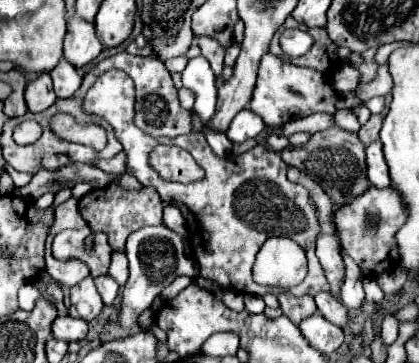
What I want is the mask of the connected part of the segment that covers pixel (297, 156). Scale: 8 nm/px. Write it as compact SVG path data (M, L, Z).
M341 128L317 132L305 144L301 144L301 146L289 144L279 154L285 164L295 166L297 170L305 172L305 176L309 176L317 184L325 186L325 192L333 200L339 200L339 196L351 196L353 188L355 188L355 196L359 196L369 186L367 176L365 176L365 148L363 148L361 140L357 138L357 134L345 132Z

